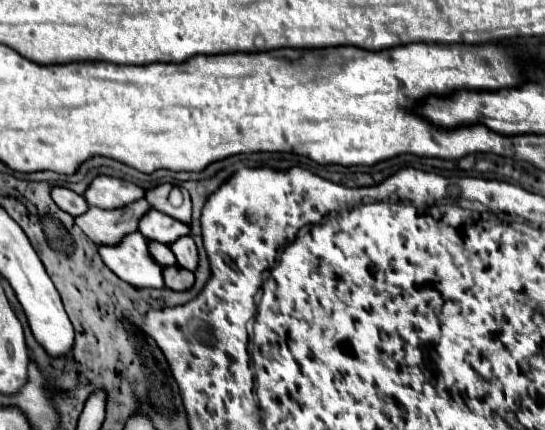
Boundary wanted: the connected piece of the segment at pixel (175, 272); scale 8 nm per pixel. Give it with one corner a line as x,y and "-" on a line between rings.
164,266
164,284
170,290
188,290
194,284
194,272
182,268
182,266

